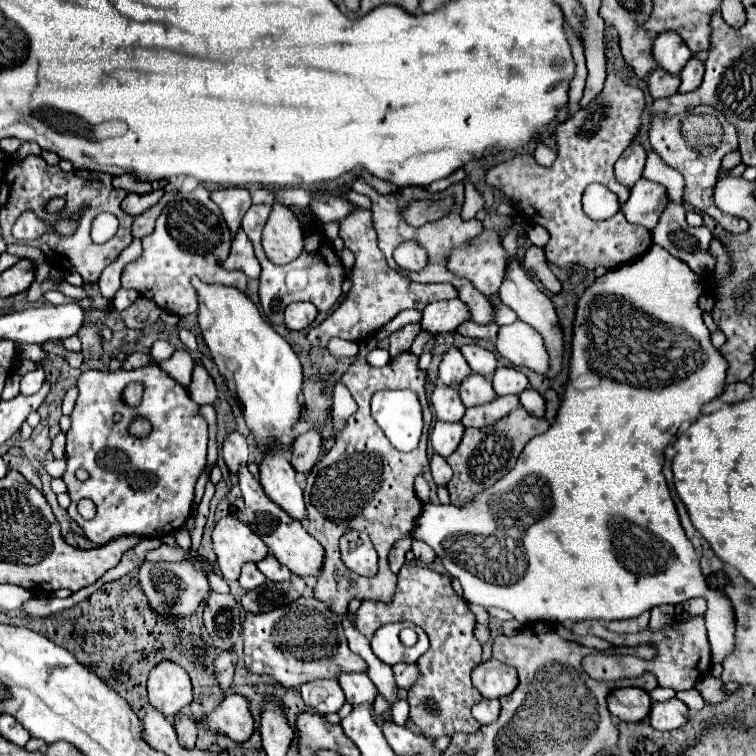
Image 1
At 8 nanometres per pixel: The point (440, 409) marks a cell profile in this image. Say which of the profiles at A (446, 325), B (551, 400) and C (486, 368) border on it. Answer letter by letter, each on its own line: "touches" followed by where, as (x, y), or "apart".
A: apart
B: apart
C: apart

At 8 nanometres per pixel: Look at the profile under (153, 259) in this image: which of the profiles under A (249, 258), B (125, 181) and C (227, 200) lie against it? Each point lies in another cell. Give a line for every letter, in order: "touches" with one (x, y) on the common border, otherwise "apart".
A: touches (227, 257)
B: apart
C: touches (222, 216)

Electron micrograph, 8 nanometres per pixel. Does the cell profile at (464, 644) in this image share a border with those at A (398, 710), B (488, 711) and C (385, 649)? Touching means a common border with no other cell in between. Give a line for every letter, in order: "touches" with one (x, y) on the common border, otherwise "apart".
A: touches (408, 707)
B: touches (473, 715)
C: touches (412, 623)

